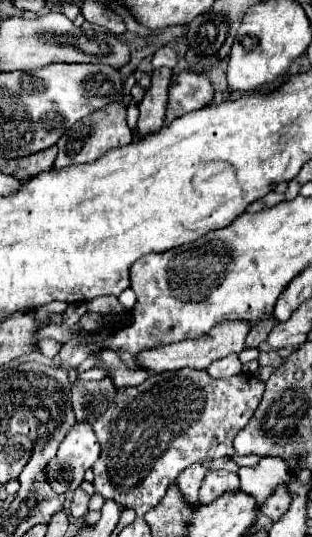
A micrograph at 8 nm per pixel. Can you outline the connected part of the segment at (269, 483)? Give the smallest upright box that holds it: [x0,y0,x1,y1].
[239,458,289,506]

